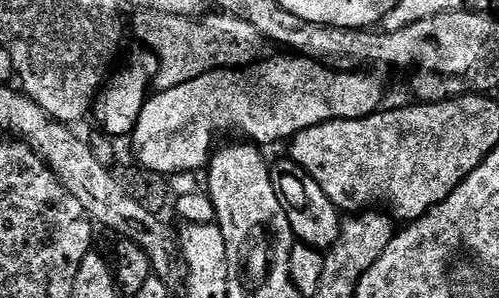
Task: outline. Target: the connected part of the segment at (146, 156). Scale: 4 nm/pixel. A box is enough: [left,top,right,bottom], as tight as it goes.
[134,57,384,176]

